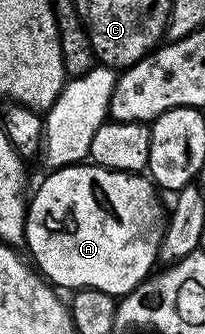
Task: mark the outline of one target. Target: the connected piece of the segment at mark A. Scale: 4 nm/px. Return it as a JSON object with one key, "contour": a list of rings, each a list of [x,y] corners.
{"contour":[[[81,162],[70,164],[67,168],[58,168],[47,173],[48,177],[40,184],[40,189],[36,193],[31,193],[30,199],[26,204],[26,219],[24,222],[24,244],[28,248],[27,255],[34,261],[35,267],[41,276],[49,284],[57,289],[75,290],[78,288],[93,288],[102,290],[106,294],[117,298],[125,296],[128,292],[133,292],[144,280],[147,280],[150,273],[157,267],[160,255],[160,240],[164,236],[166,227],[166,208],[160,205],[158,189],[147,175],[135,172],[115,172],[109,168],[103,168],[100,164],[91,162]]]}

